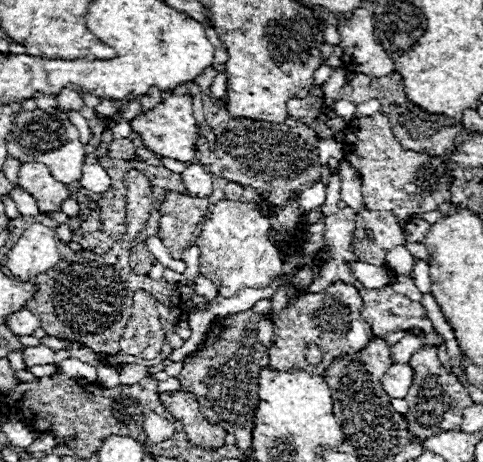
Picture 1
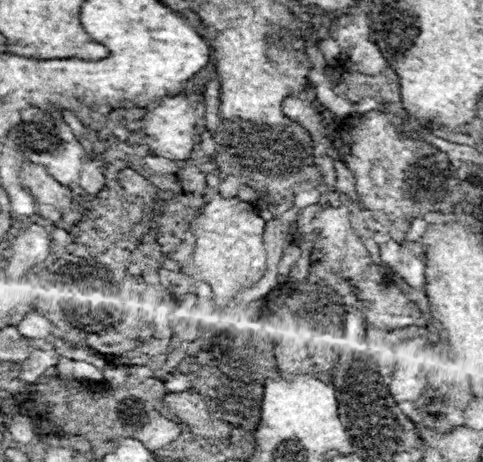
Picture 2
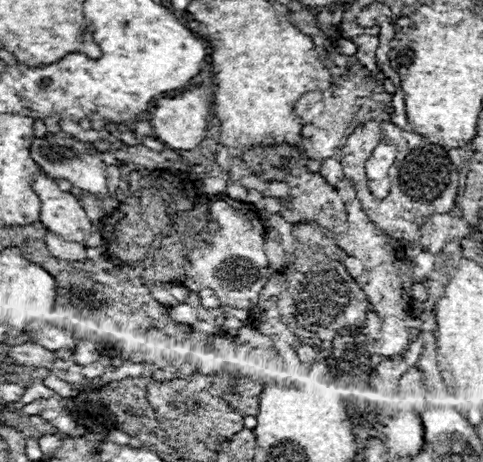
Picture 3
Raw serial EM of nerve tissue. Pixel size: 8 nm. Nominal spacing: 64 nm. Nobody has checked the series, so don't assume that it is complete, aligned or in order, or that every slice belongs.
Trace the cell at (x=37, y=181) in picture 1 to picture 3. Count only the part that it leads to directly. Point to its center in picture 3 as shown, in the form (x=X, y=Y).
(x=63, y=215)

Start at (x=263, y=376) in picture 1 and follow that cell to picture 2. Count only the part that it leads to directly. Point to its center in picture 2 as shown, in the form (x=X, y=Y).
(x=299, y=423)

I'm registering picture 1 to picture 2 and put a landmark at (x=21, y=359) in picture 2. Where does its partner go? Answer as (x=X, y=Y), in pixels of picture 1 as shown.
(x=16, y=358)

